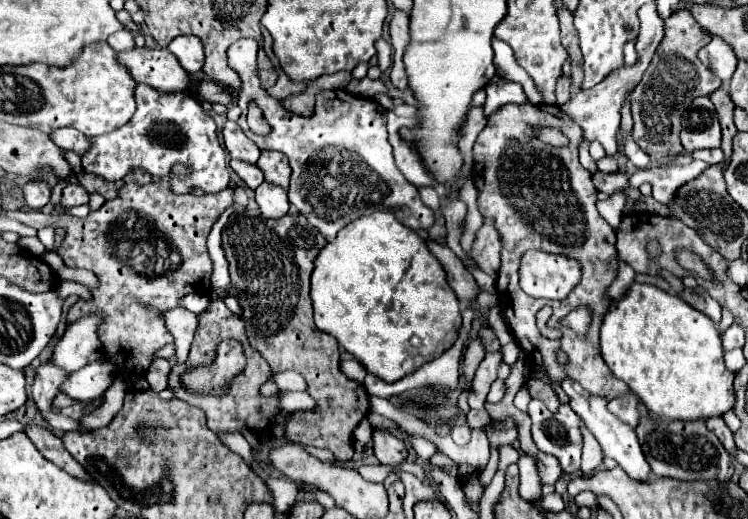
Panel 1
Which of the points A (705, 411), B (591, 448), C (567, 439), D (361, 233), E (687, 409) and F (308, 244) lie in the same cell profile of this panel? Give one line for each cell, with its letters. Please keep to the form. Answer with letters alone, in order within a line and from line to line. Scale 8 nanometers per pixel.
A E
B
C
D
F

